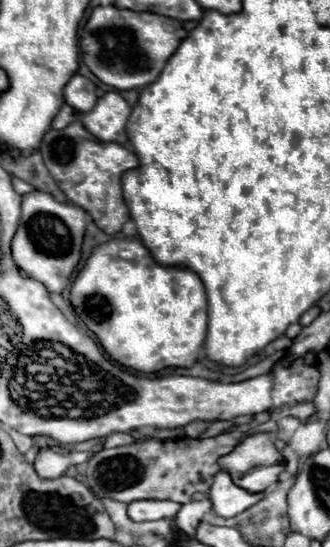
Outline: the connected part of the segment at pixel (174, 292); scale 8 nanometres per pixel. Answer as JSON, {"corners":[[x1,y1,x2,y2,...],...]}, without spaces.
{"corners":[[113,238,95,246,71,286,71,304,115,362,143,374,153,374,167,366,191,368,205,342,207,296,201,278,183,266,157,264,139,238]]}

